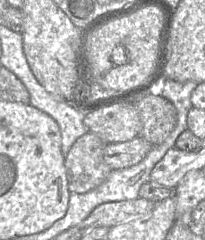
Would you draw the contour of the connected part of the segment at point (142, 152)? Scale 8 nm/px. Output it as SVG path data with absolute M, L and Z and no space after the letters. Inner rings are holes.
M138 136L130 141L106 144L104 161L112 170L124 169L140 163L153 148L153 145Z

